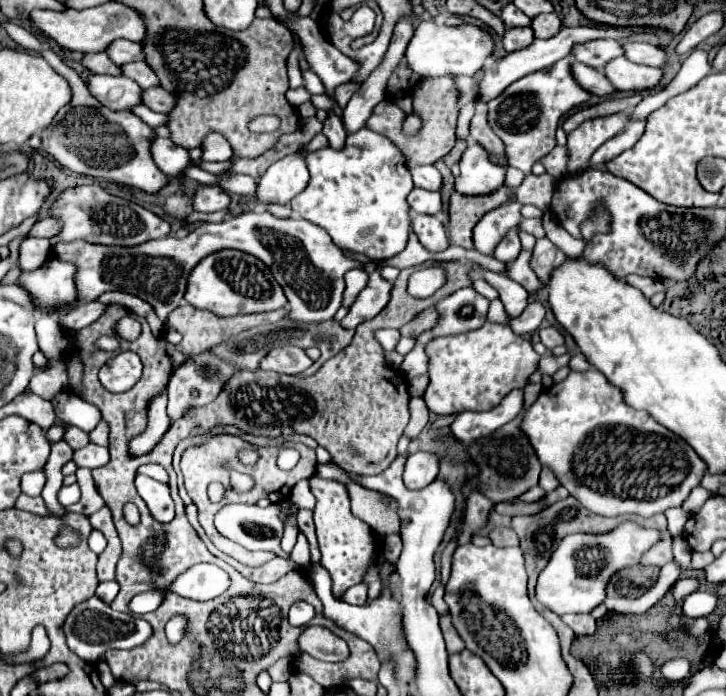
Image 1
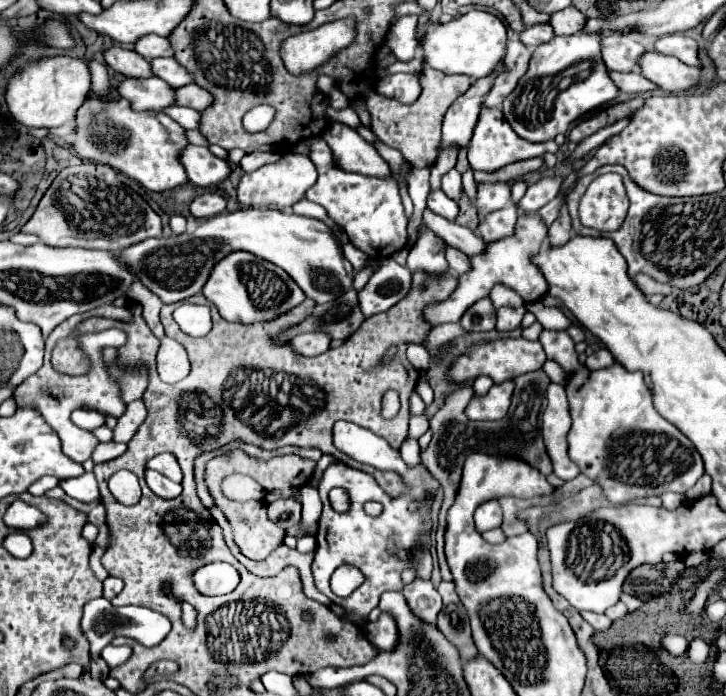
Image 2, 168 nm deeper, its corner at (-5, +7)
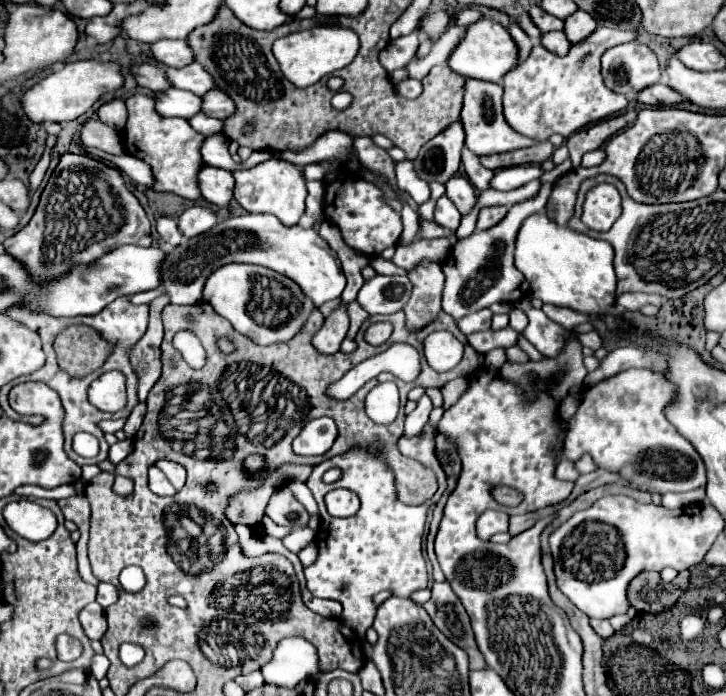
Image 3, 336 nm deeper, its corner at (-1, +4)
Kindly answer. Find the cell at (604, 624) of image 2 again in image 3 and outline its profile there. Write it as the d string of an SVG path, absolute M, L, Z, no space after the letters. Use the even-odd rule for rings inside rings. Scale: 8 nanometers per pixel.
M592 620L590 624L598 632L598 636L602 636L602 638L610 638L614 634L614 628L610 626L608 620Z

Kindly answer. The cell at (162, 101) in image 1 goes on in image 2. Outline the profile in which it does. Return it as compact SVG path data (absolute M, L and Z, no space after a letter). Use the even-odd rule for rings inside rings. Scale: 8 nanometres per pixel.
M190 83L186 87L174 89L174 101L176 101L176 105L184 105L184 107L192 107L196 111L204 111L212 103L212 95L208 91L202 91L194 83Z

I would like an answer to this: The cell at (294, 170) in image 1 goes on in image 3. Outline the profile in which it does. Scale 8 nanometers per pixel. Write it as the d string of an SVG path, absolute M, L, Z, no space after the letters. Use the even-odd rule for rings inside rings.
M270 158L262 164L256 164L252 168L242 168L232 172L236 180L234 188L234 198L242 208L248 212L264 212L264 214L274 214L282 224L294 226L300 222L304 210L306 210L306 180L302 176L302 170L286 160Z

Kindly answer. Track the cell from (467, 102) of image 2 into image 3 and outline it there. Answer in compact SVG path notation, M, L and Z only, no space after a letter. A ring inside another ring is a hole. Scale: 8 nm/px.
M462 122L450 124L436 138L426 142L414 160L414 170L424 182L446 184L460 168L460 152L464 146Z

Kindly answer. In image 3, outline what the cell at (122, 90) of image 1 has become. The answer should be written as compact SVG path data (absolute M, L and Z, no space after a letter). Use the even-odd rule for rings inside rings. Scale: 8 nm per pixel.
M170 88L166 92L156 94L154 98L156 98L156 110L162 116L178 116L190 120L194 114L202 112L202 98L186 90Z

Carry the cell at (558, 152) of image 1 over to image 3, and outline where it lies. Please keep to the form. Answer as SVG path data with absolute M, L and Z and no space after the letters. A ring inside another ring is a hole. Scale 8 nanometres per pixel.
M466 78L464 84L464 106L462 106L462 126L466 132L466 146L478 156L486 154L498 154L498 152L508 152L508 150L518 150L532 146L534 140L518 134L516 130L510 128L502 114L502 86L494 82L482 82L476 78Z

